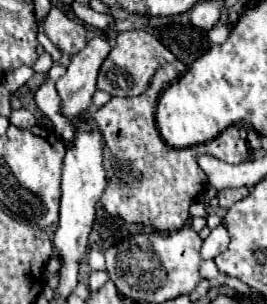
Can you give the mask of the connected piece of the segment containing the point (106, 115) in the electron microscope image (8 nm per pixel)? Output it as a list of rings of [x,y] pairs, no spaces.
[[[180,61],[164,65],[164,69],[158,69],[146,93],[140,97],[112,97],[94,113],[94,121],[104,133],[104,169],[108,179],[100,199],[104,209],[128,223],[142,223],[154,231],[166,233],[178,231],[188,223],[188,207],[206,187],[206,175],[196,165],[196,155],[210,153],[232,165],[248,159],[248,143],[240,137],[238,127],[234,125],[202,145],[186,149],[166,145],[156,127],[156,105],[160,93],[166,91],[184,73],[186,67]]]

